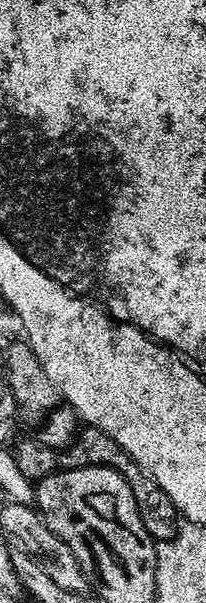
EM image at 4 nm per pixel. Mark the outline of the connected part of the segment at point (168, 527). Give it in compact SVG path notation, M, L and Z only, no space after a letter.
M96 426L80 429L75 441L59 454L60 467L66 462L75 462L78 466L108 466L116 470L127 481L137 500L137 512L141 516L141 524L145 532L149 532L149 536L159 544L170 542L175 537L175 531L181 525L179 509L173 504L173 500L169 500L167 493L151 479L150 474L139 467L137 460L133 460L129 452L125 452L125 448L117 444L117 440L113 440Z

